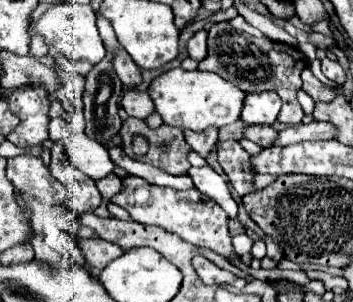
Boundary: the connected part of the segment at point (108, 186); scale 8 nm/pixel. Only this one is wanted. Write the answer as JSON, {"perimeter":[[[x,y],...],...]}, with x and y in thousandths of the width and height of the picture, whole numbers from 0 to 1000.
{"perimeter":[[[309,576],[303,589],[286,589],[286,596],[275,603],[275,623],[280,623],[286,649],[303,656],[303,662],[314,662],[314,649],[337,629],[337,616],[343,616],[343,596],[337,596],[337,583],[326,583],[326,576]]]}

